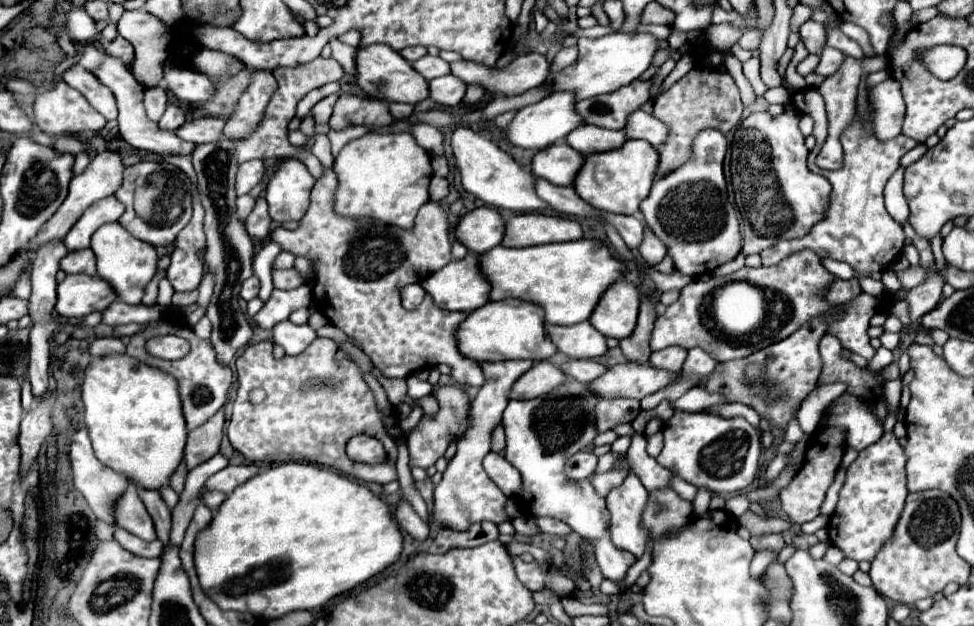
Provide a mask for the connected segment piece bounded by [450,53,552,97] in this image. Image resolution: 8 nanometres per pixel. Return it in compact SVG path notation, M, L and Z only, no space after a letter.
M528 53L518 55L510 65L502 69L482 67L472 61L452 63L450 69L456 77L460 77L466 83L480 83L494 95L512 97L528 89L540 87L552 69L552 63L540 53Z

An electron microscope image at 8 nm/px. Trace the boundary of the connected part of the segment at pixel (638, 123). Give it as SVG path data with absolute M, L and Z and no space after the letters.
M640 109L628 115L624 131L626 131L628 139L644 139L654 147L662 145L666 141L666 135L668 135L664 123L660 123L650 113L644 113Z

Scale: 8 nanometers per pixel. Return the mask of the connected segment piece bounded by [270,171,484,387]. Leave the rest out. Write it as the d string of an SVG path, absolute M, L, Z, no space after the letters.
M324 171L312 187L310 207L300 227L296 231L278 227L270 233L270 241L278 243L282 251L290 251L294 257L306 257L316 265L314 305L320 305L330 323L350 335L386 377L408 377L420 367L446 363L452 369L454 383L482 387L484 373L480 365L458 355L454 343L454 327L466 315L434 307L428 295L414 311L406 311L400 305L402 285L416 283L420 275L428 275L452 261L446 211L438 203L424 203L412 231L402 231L372 219L342 219L332 213L334 187L334 175L326 175Z

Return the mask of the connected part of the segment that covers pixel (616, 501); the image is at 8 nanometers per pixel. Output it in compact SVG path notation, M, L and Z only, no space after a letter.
M630 473L628 479L606 497L612 541L618 549L630 551L636 559L640 559L646 549L646 535L642 535L640 529L640 515L646 495L648 491L644 489L638 475Z

